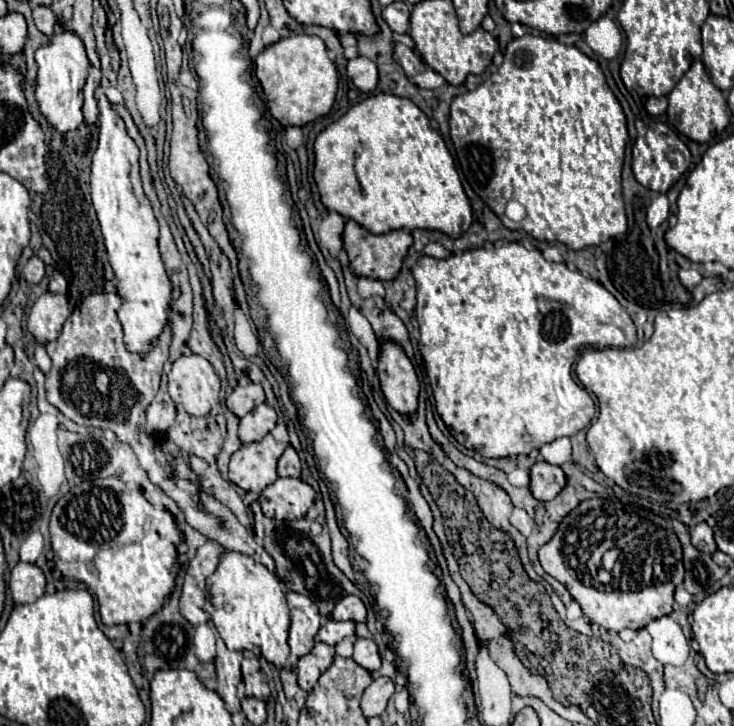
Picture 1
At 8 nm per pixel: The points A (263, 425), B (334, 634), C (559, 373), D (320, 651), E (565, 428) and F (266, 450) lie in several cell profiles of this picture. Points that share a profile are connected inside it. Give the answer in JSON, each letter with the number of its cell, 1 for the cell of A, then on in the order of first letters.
{"A":1,"B":2,"C":3,"D":4,"E":3,"F":5}

